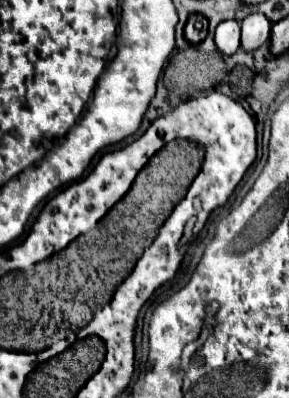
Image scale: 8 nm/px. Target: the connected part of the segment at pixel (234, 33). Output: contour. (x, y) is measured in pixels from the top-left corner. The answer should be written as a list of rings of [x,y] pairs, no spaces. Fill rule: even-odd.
[[[236,20],[220,22],[214,42],[222,54],[234,54],[240,48],[240,24]]]

